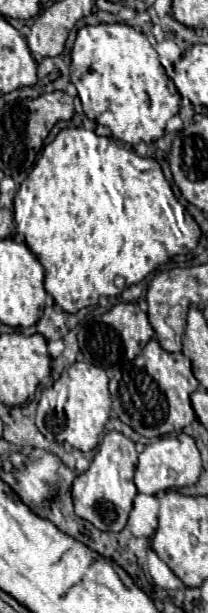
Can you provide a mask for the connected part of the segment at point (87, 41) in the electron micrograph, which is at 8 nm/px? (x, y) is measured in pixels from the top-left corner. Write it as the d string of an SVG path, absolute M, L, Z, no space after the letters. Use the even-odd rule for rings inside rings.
M98 24L80 28L72 50L70 82L78 90L84 114L96 124L110 128L114 138L132 146L138 142L156 142L164 135L166 127L166 124L156 124L152 118L150 98L144 82L146 60L152 54L158 58L158 62L164 58L156 52L156 44L150 43L142 32L128 24Z

